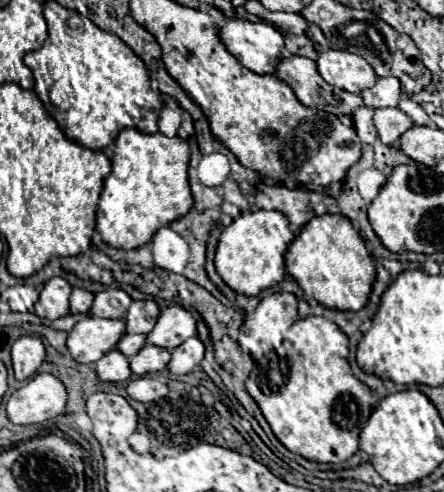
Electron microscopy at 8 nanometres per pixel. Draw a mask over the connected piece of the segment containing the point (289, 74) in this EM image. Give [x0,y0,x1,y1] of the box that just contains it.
[275,57,363,117]

